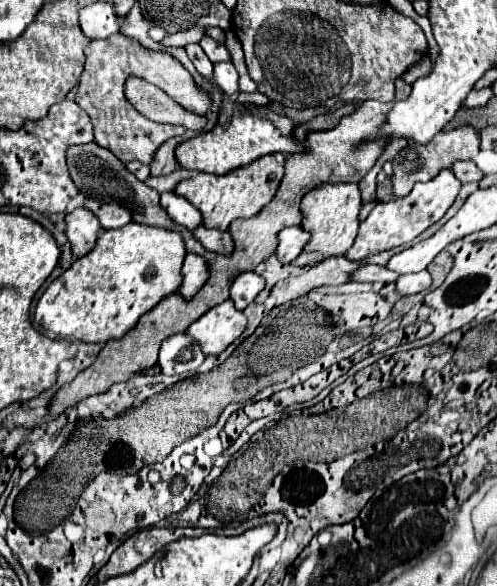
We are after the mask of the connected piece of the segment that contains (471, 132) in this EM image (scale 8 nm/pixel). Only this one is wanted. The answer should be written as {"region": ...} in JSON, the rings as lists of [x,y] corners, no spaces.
{"region":[[[461,126],[451,132],[441,132],[433,136],[427,144],[409,144],[393,158],[393,196],[407,196],[415,182],[433,178],[439,170],[451,168],[455,160],[469,160],[479,152],[481,136],[473,126]]]}

